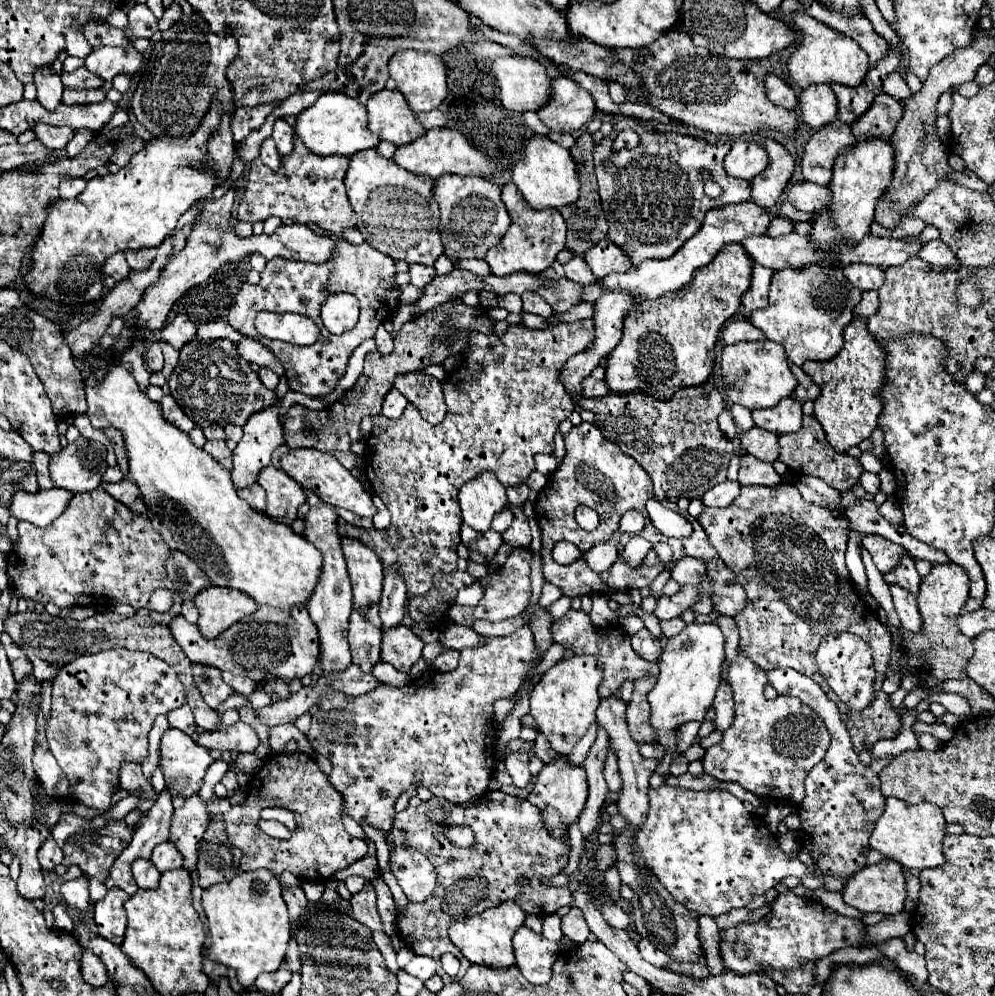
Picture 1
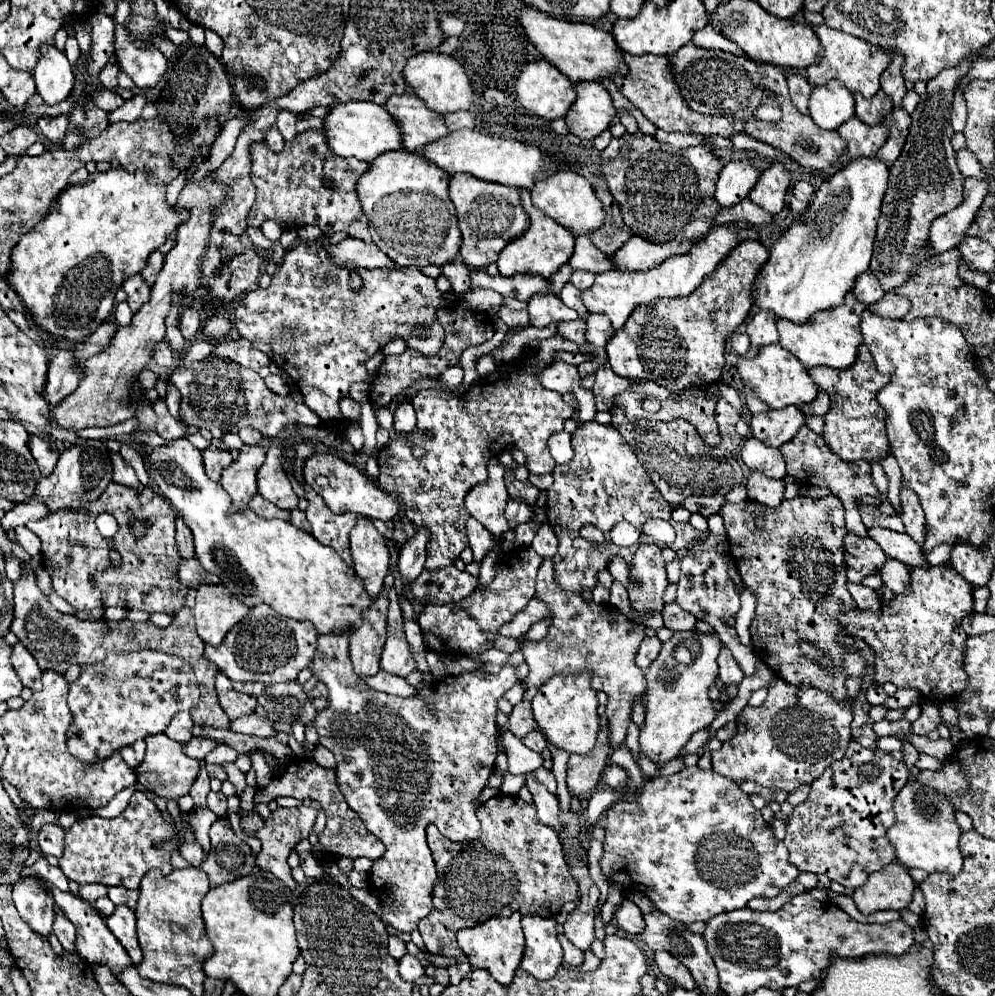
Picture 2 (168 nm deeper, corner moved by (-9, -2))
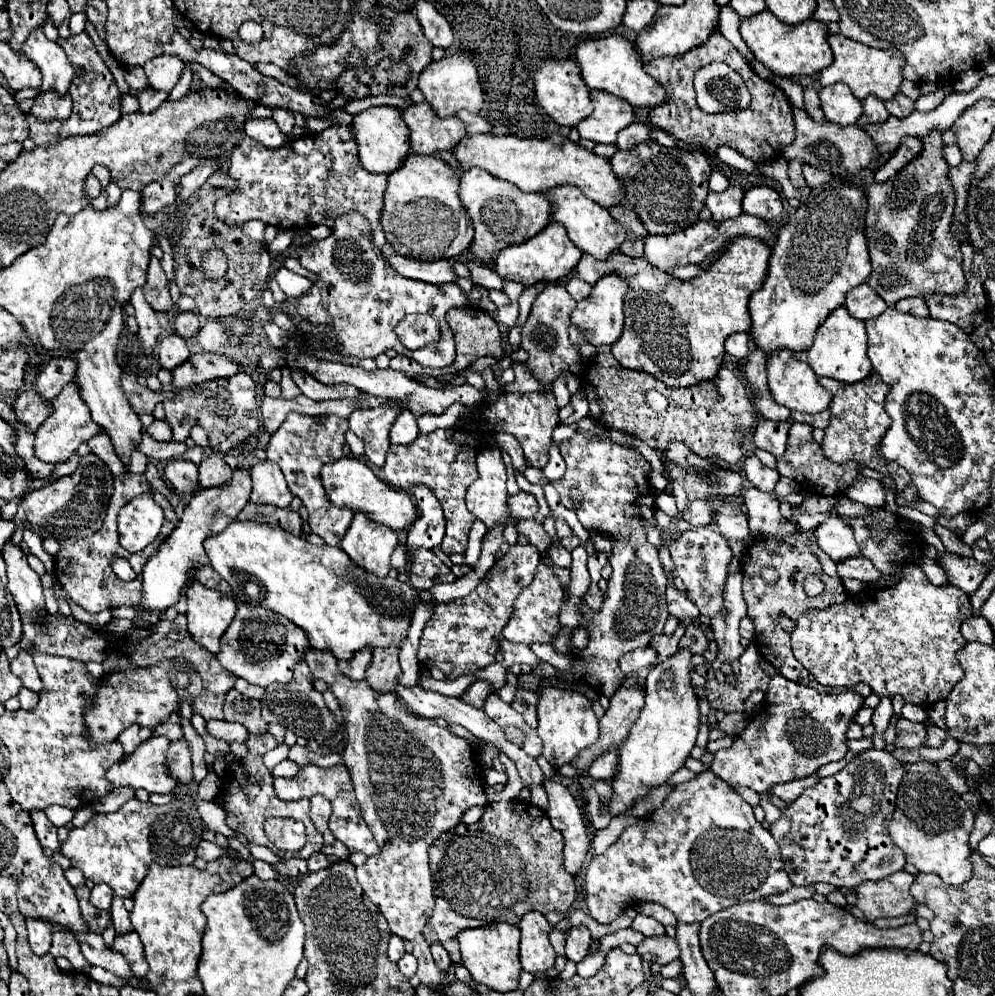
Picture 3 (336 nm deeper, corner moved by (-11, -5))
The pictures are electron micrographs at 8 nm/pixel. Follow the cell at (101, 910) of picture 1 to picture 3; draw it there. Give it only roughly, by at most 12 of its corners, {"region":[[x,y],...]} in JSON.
{"region":[[135,931],[115,935],[113,949],[123,953],[137,977],[149,965]]}

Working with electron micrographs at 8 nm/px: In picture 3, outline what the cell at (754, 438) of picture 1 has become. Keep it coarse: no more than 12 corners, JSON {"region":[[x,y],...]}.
{"region":[[747,457],[743,471],[761,491],[773,491],[779,471]]}

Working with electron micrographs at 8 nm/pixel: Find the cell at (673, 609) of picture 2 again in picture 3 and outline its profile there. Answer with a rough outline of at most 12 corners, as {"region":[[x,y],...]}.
{"region":[[673,575],[667,585],[669,613],[681,621],[697,619],[697,607],[677,591]]}

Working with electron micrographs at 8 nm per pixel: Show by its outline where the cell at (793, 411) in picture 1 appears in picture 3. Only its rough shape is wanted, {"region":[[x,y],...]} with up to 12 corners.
{"region":[[759,419],[753,441],[779,457],[785,451],[787,421]]}

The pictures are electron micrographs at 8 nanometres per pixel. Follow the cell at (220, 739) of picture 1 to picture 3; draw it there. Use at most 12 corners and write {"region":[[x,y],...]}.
{"region":[[173,741],[167,755],[171,775],[189,785],[191,749]]}

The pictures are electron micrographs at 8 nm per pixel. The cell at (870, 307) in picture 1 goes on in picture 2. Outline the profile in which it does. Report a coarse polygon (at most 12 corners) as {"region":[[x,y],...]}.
{"region":[[895,292],[873,306],[873,314],[903,318],[911,310],[909,298]]}

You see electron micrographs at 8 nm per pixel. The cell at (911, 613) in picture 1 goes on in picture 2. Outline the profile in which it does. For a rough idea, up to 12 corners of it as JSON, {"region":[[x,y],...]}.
{"region":[[893,558],[879,566],[883,584],[895,594],[909,588],[909,568]]}

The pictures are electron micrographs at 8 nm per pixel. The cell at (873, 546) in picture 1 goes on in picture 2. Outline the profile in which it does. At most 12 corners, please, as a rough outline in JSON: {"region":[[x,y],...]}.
{"region":[[847,532],[845,570],[849,582],[887,562],[881,546],[869,536]]}

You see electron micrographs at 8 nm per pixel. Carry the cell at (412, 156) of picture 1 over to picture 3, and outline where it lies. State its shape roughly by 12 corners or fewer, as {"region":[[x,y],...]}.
{"region":[[467,135],[451,153],[543,193],[569,183],[603,207],[625,199],[609,159],[571,143]]}

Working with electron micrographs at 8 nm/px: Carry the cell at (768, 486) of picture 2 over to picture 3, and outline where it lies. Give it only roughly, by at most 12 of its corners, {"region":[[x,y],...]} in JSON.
{"region":[[743,491],[753,535],[799,529],[779,513],[775,491]]}

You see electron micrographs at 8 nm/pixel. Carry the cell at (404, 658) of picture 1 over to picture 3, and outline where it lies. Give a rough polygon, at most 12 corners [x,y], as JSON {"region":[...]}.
{"region":[[373,649],[365,681],[377,691],[393,691],[399,681],[399,649]]}

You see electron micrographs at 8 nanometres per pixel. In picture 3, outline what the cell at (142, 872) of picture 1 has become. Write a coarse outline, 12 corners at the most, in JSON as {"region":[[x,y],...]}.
{"region":[[131,799],[71,829],[61,853],[133,897],[151,863],[191,865],[199,815]]}

